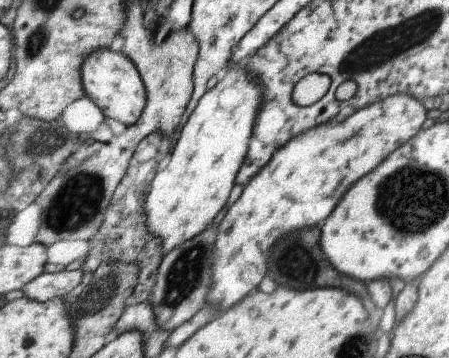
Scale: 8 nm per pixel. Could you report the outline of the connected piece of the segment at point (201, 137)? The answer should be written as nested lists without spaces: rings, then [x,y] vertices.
[[[226,68],[218,76],[215,87],[208,89],[200,98],[198,105],[190,114],[188,121],[180,130],[175,146],[171,151],[170,162],[163,171],[158,171],[154,181],[150,183],[144,213],[146,213],[146,229],[153,237],[162,239],[162,253],[164,256],[172,249],[176,249],[182,241],[188,241],[202,233],[206,227],[210,227],[216,215],[222,211],[230,193],[236,183],[236,175],[240,171],[240,165],[246,157],[246,151],[250,147],[252,134],[254,133],[254,121],[262,103],[262,85],[260,81],[252,79],[244,68]]]

